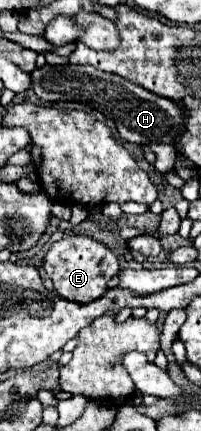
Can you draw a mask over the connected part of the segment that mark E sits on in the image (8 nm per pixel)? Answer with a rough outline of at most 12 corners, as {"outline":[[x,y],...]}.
{"outline":[[75,233],[43,263],[57,293],[91,303],[107,291],[119,257]]}

